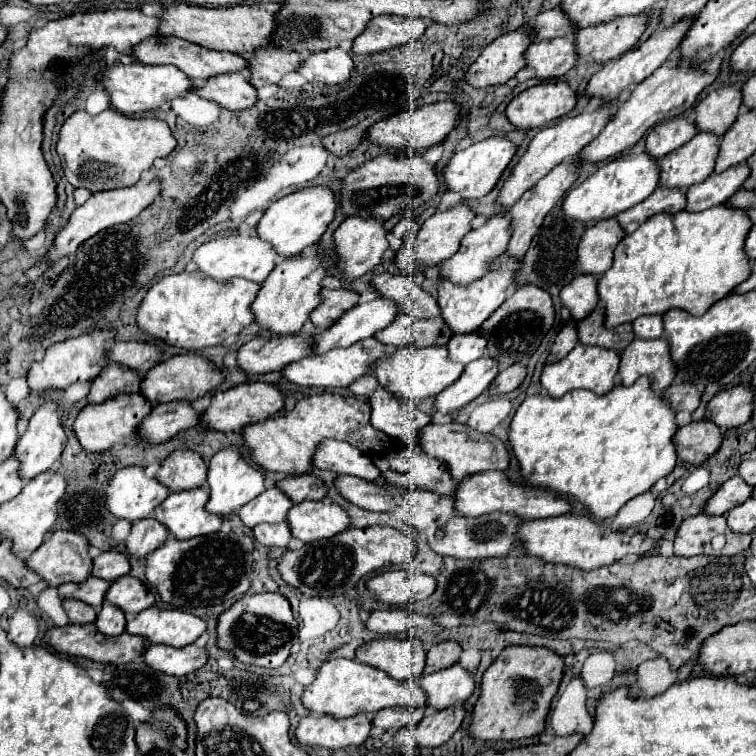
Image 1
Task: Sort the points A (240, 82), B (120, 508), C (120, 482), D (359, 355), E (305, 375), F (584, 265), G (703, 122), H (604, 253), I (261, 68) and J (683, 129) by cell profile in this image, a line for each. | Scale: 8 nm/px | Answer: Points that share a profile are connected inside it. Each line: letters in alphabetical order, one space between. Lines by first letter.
A
B C
D E
F H
G
I
J

